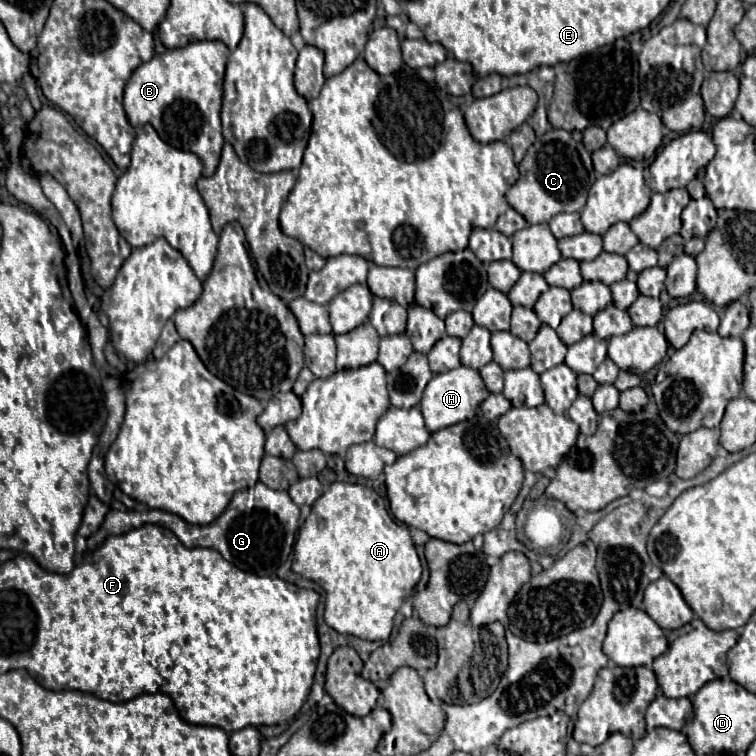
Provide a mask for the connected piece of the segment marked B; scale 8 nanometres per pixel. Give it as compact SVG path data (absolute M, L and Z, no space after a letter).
M193 42L183 48L173 48L163 54L153 56L149 62L141 64L129 78L125 86L125 98L123 108L129 118L129 124L133 128L151 124L161 140L171 144L173 148L193 152L203 160L203 176L213 176L223 148L223 135L221 118L221 96L223 96L223 76L225 76L225 64L229 58L229 48L223 42Z

